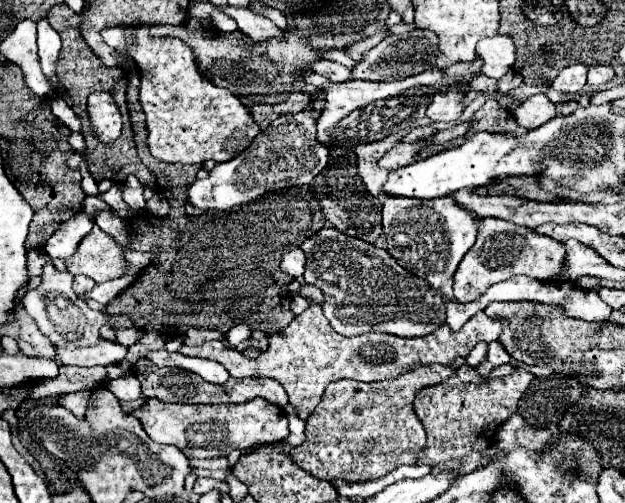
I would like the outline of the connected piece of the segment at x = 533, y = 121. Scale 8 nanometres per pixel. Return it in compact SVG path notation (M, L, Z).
M535 94L531 98L527 98L515 112L515 120L519 126L533 130L539 128L541 124L545 124L547 120L551 120L555 116L555 104L545 96L545 94Z

